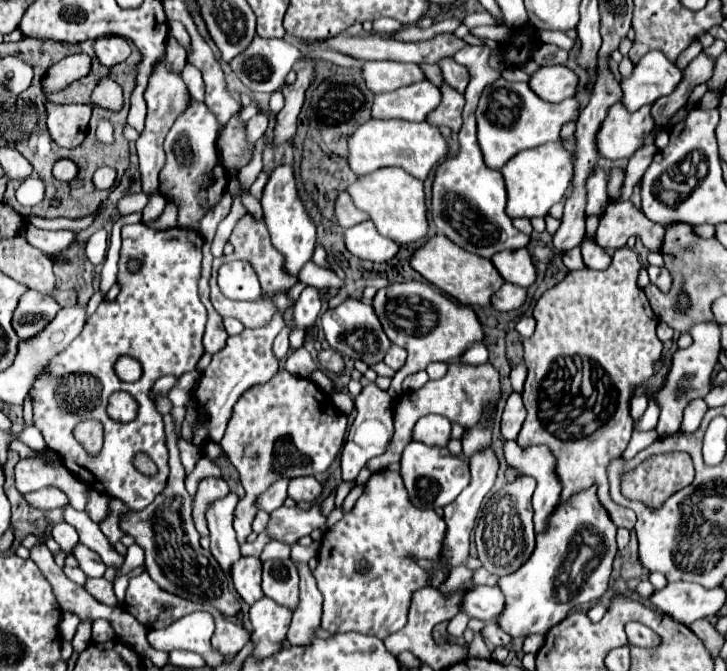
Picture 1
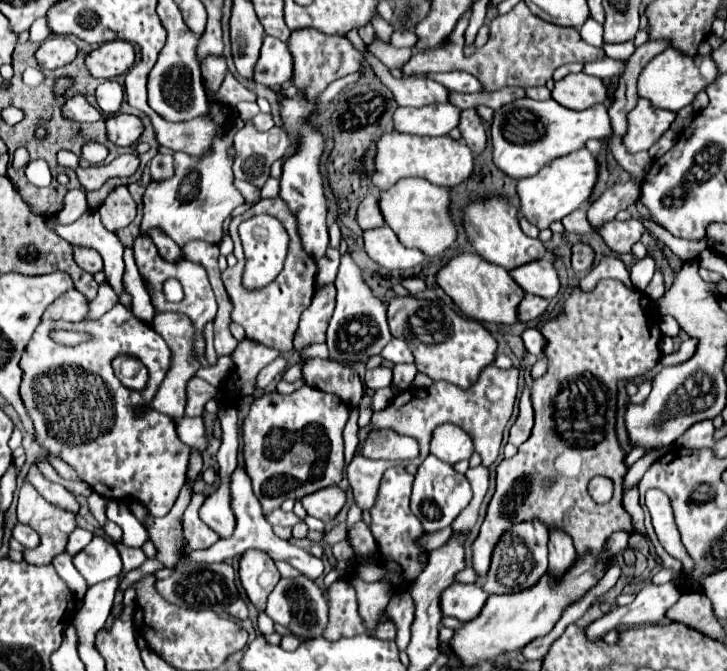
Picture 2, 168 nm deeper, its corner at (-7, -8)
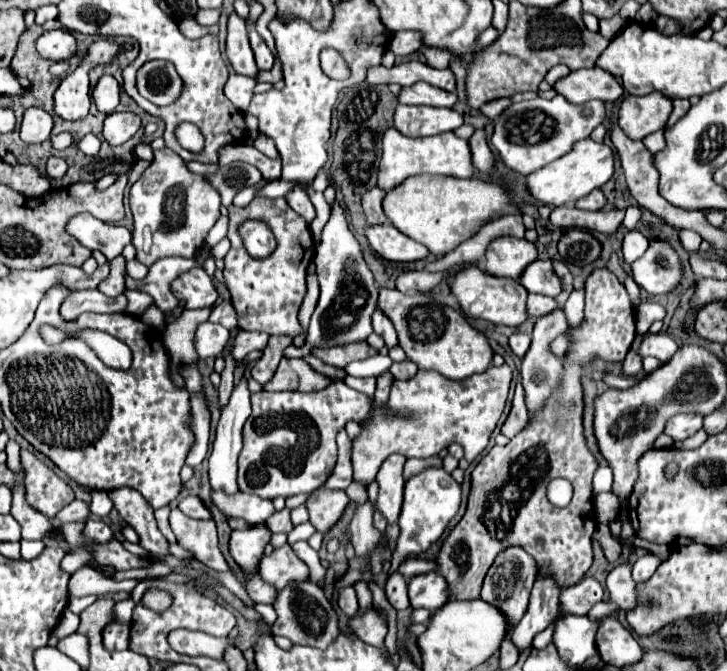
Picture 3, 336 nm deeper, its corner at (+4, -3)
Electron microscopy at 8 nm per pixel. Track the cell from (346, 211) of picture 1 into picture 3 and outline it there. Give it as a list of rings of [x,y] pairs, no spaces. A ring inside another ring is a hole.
[[[373,188],[369,192],[363,194],[363,210],[365,210],[365,216],[367,216],[367,224],[373,226],[373,224],[385,224],[387,222],[387,216],[383,214],[383,208],[381,208],[381,202],[385,198],[385,190],[379,190],[379,188]]]

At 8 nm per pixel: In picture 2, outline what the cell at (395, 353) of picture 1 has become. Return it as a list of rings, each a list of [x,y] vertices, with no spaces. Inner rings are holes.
[[[392,339],[392,343],[384,347],[382,357],[392,363],[414,363],[412,351],[408,351],[408,345],[404,343],[404,339]]]

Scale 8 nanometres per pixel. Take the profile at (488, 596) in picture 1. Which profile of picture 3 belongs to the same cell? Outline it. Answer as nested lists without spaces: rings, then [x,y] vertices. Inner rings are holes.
[[[425,572],[409,578],[407,590],[413,608],[427,608],[433,612],[449,600],[447,582],[437,572]]]

